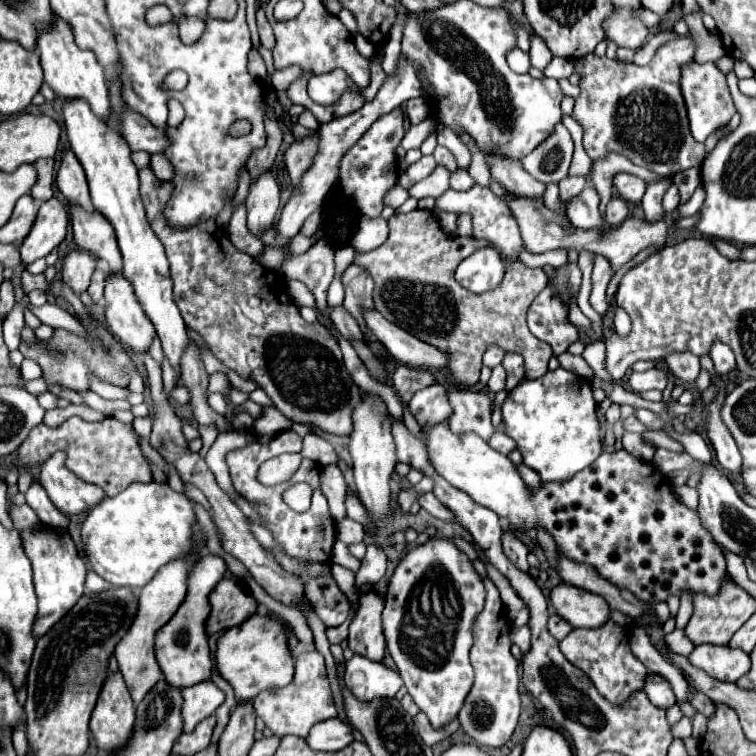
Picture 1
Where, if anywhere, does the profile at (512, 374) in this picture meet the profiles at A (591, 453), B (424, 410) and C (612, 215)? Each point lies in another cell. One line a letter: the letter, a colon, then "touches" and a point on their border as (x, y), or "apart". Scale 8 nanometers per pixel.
A: touches (517, 385)
B: apart
C: apart

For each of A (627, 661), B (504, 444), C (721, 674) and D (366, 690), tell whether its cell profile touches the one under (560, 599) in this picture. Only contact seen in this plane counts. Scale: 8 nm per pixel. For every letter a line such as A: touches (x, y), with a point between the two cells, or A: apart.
A: touches (591, 628)
B: apart
C: apart
D: apart

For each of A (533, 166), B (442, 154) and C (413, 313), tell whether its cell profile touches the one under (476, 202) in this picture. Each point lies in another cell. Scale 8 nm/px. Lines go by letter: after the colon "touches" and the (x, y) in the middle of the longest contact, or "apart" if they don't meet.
A: apart
B: apart
C: touches (483, 239)

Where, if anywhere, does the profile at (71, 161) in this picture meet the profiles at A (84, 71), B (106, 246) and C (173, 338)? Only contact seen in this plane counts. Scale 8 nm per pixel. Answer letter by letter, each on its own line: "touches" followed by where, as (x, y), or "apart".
A: apart
B: touches (81, 207)
C: touches (85, 176)

